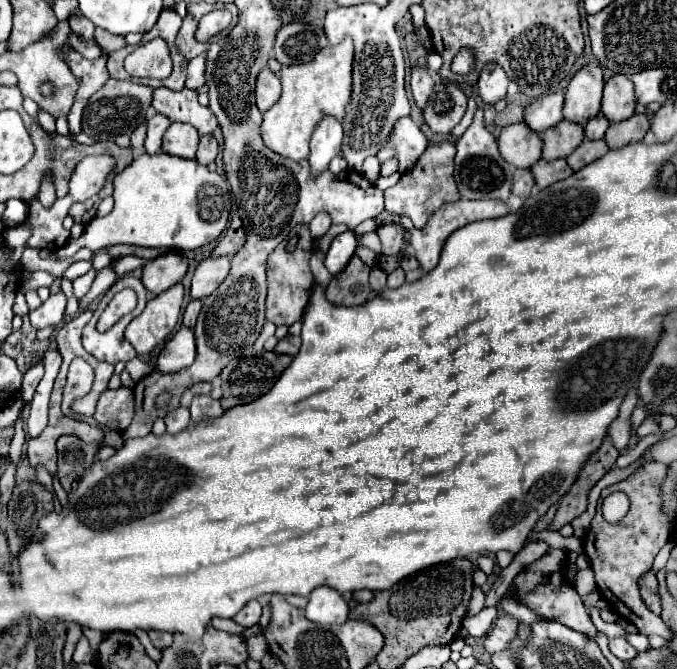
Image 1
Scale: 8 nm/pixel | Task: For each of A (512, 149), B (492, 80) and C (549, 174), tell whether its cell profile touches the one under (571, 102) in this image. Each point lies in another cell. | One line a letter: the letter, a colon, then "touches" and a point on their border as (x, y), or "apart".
A: apart
B: apart
C: apart

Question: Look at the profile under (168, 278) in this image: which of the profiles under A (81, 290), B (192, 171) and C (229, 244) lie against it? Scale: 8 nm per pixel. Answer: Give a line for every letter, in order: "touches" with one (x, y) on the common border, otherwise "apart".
A: apart
B: touches (175, 251)
C: apart

